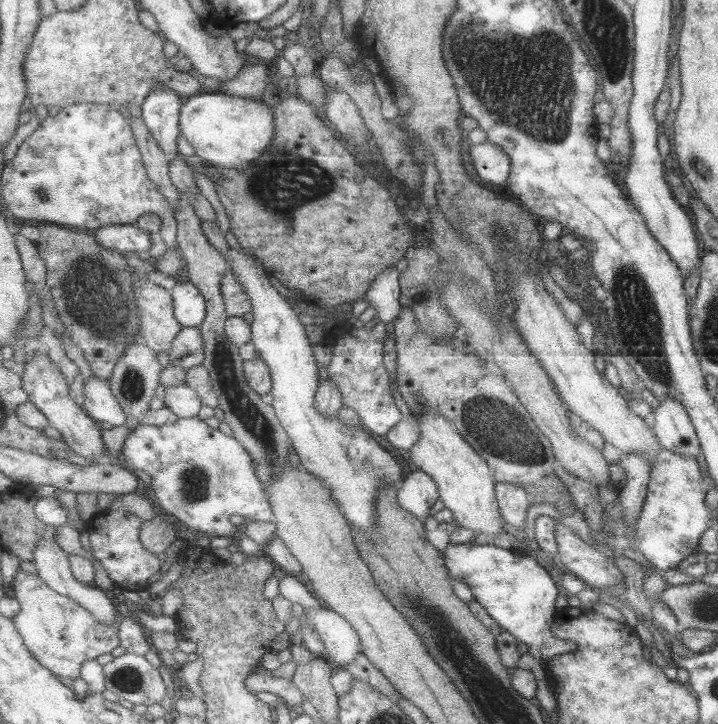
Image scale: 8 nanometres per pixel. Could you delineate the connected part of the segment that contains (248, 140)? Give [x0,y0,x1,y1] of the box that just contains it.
[181,92,275,169]

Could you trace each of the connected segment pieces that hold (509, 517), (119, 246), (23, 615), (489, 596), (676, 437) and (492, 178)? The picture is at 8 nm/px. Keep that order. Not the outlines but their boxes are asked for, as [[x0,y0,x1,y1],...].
[[494,481,530,531],[93,225,153,255],[13,571,123,678],[444,542,573,670],[651,397,701,458],[469,140,510,184]]

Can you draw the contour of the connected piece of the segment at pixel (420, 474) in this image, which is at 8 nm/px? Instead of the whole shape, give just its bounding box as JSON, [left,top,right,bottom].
[398,468,441,520]

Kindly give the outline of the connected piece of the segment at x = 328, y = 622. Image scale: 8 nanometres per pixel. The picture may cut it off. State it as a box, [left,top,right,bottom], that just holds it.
[300,608,364,669]

